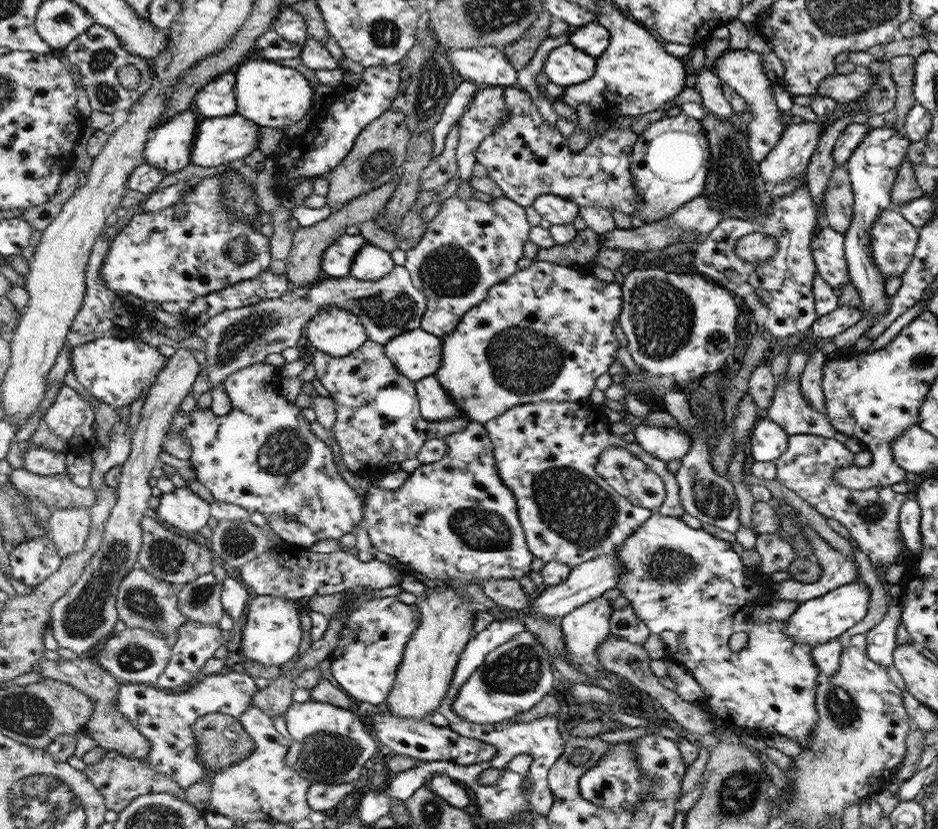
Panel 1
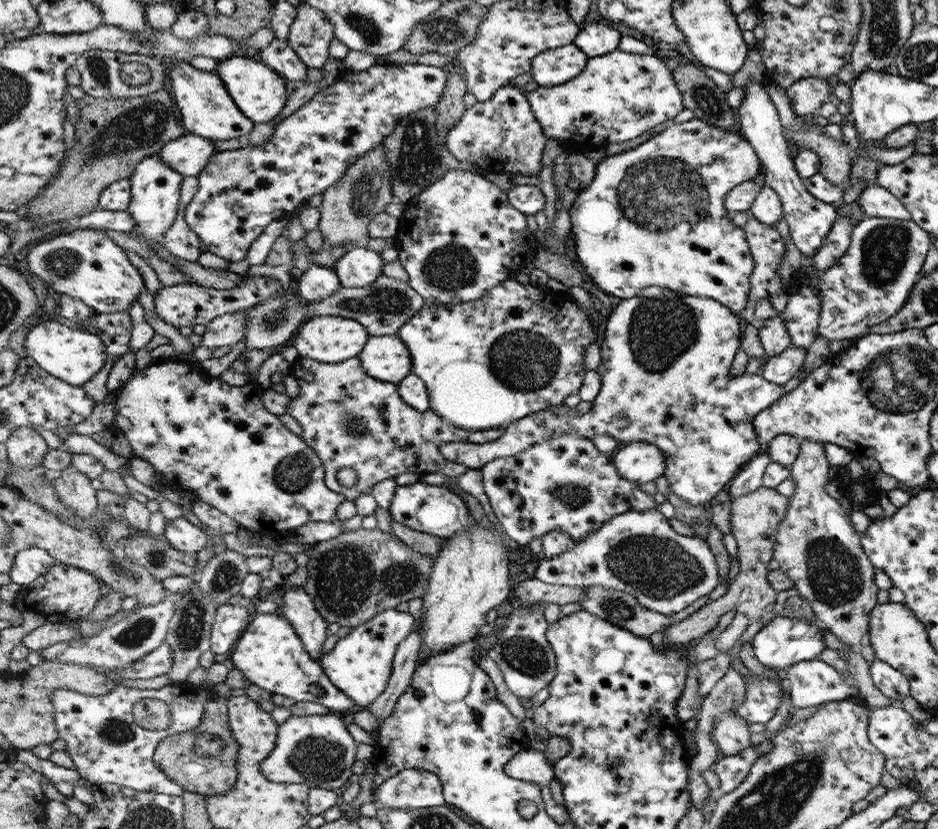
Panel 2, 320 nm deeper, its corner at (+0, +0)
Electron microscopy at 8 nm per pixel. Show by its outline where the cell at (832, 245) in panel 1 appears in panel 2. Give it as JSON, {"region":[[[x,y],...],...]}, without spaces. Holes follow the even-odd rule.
{"region":[[[751,81],[744,85],[743,89],[745,95],[740,106],[736,108],[741,127],[740,134],[744,135],[758,153],[759,160],[762,162],[763,182],[773,188],[783,202],[784,218],[788,223],[791,239],[803,256],[813,257],[824,244],[825,236],[828,236],[828,231],[838,216],[837,206],[826,204],[812,196],[802,178],[796,173],[794,158],[791,157],[778,109],[765,89],[765,83]]]}

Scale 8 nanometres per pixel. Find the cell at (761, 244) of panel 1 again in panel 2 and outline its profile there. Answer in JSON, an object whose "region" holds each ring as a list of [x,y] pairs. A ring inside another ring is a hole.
{"region":[[[692,119],[680,124],[674,123],[670,128],[663,132],[653,134],[652,138],[637,148],[623,151],[614,156],[606,156],[601,164],[596,165],[596,176],[594,181],[578,191],[576,200],[570,208],[569,216],[571,222],[571,233],[574,238],[574,250],[576,258],[584,268],[584,274],[590,277],[594,283],[608,295],[615,295],[624,298],[632,298],[639,294],[644,288],[658,286],[660,288],[669,288],[674,292],[683,293],[686,296],[708,297],[721,301],[728,308],[731,308],[735,314],[742,313],[745,306],[750,303],[751,294],[751,276],[755,272],[754,253],[748,244],[745,230],[732,223],[726,210],[724,210],[724,199],[732,188],[738,187],[744,182],[753,181],[760,178],[763,173],[762,162],[759,160],[758,153],[740,133],[724,132],[720,128],[714,128],[714,125],[708,124],[705,120]]]}

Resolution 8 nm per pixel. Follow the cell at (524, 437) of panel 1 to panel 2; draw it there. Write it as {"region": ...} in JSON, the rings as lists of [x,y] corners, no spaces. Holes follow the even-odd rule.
{"region":[[[573,432],[553,434],[548,440],[543,440],[543,442],[535,444],[535,446],[527,448],[524,452],[519,452],[519,454],[515,454],[514,456],[491,460],[491,462],[488,462],[484,467],[480,468],[480,470],[483,474],[483,487],[496,518],[498,518],[500,524],[503,526],[504,532],[521,546],[529,545],[534,538],[544,538],[550,531],[564,531],[566,534],[569,534],[570,540],[576,542],[577,540],[582,540],[587,534],[598,531],[607,520],[614,518],[616,515],[623,515],[628,511],[645,511],[657,506],[657,504],[654,504],[654,500],[652,500],[652,495],[642,491],[638,482],[626,480],[619,475],[618,468],[612,466],[612,462],[608,460],[608,455],[602,455],[600,451],[596,449],[596,446],[592,443],[592,438],[584,438]]]}

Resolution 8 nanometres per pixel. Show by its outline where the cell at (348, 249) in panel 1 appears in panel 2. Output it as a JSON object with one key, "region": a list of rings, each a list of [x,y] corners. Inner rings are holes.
{"region":[[[311,264],[308,271],[304,271],[298,282],[297,294],[307,302],[321,302],[328,296],[340,290],[340,278],[335,268],[320,267]]]}

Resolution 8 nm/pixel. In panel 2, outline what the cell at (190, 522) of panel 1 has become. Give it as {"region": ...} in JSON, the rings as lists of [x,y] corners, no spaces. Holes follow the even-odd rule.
{"region":[[[182,516],[168,518],[163,536],[180,552],[200,552],[209,541],[207,534]]]}

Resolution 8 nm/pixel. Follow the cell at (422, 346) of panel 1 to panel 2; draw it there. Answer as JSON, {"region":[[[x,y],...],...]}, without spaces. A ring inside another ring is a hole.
{"region":[[[397,334],[370,336],[357,357],[362,360],[367,375],[376,377],[376,380],[391,381],[398,385],[405,376],[411,374],[411,353]]]}

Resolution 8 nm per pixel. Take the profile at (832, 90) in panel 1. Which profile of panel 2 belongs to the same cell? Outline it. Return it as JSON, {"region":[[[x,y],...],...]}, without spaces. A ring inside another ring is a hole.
{"region":[[[818,77],[800,79],[785,89],[785,92],[789,96],[792,110],[802,118],[816,113],[822,103],[828,102],[832,95],[826,79]]]}

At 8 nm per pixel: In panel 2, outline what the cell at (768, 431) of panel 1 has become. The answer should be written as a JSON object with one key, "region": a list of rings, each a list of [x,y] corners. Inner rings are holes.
{"region":[[[767,451],[761,452],[754,460],[748,462],[743,470],[732,479],[729,496],[734,498],[751,494],[763,486],[763,476],[766,474],[767,466],[772,463],[771,455]]]}

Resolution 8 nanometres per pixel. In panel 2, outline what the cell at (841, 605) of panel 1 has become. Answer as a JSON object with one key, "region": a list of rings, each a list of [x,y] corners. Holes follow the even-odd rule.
{"region":[[[776,616],[768,625],[764,625],[752,640],[756,660],[767,668],[776,668],[776,670],[787,669],[793,664],[813,660],[826,648],[824,629],[819,624],[814,625],[804,619],[786,619]]]}

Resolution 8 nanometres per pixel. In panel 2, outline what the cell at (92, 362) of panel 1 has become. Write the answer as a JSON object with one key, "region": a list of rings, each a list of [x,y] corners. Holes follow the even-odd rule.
{"region":[[[48,317],[38,319],[26,335],[24,346],[27,356],[33,358],[46,372],[71,385],[83,387],[92,376],[100,372],[106,362],[103,340],[93,333],[72,329]]]}

